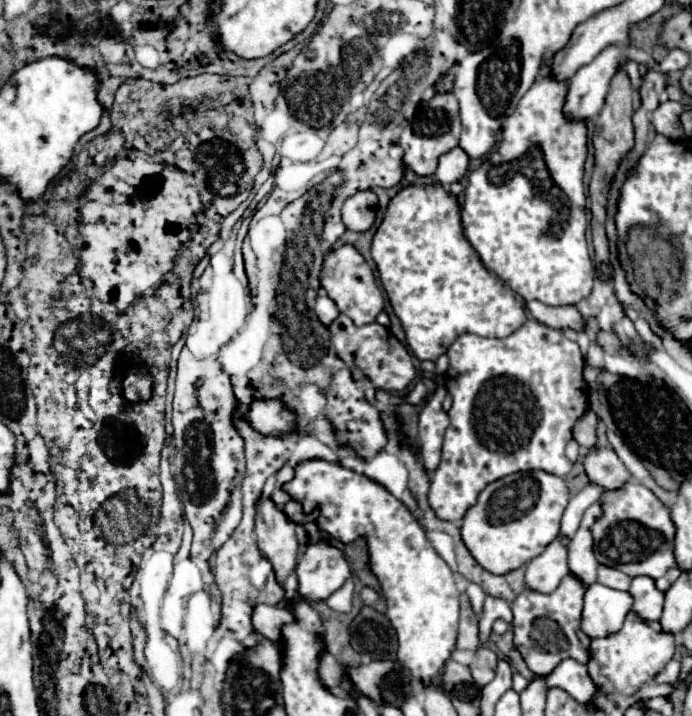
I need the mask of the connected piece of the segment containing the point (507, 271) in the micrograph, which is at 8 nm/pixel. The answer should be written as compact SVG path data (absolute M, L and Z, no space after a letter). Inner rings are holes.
M553 75L549 77L539 77L533 87L523 95L523 99L519 101L517 109L513 115L509 115L509 119L503 123L501 129L501 141L497 145L497 149L493 149L485 161L471 169L467 175L467 187L465 187L465 197L463 197L463 205L461 205L461 217L463 217L463 227L465 227L465 237L467 241L473 245L473 249L479 253L483 265L495 273L503 283L507 283L515 293L519 293L525 301L537 299L545 305L577 305L581 299L585 299L591 289L593 289L593 277L595 277L595 267L591 263L589 257L589 249L587 249L587 211L585 211L585 183L583 183L583 165L587 161L587 123L583 119L567 119L565 117L565 99L567 99L567 91L569 91L569 81L557 81ZM543 163L549 171L549 175L543 175Z

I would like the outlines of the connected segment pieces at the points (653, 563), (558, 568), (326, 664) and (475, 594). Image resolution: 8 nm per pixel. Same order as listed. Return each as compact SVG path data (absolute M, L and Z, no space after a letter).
M627 481L621 489L603 493L603 517L593 525L597 543L597 561L607 567L617 567L629 577L649 575L659 579L669 567L675 567L675 523L669 509L647 487Z
M561 535L539 557L531 559L525 571L525 585L541 593L555 591L561 579L569 573L567 565L569 543L571 541L565 535Z
M325 651L319 659L319 677L327 687L335 687L339 683L339 675L341 675L341 667L337 665L337 661Z
M469 583L467 587L469 587L469 589L467 589L467 595L469 595L471 603L473 603L473 609L475 609L477 613L481 613L481 609L483 609L483 601L485 601L485 593L483 593L477 585L473 585L473 583Z

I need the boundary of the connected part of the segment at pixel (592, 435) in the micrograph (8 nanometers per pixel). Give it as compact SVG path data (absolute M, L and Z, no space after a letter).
M587 411L579 421L577 427L573 429L573 439L583 445L583 447L595 447L597 445L597 435L599 435L599 415L595 411Z

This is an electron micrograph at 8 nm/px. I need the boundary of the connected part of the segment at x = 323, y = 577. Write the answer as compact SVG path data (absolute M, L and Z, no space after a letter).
M321 539L307 547L297 563L297 575L299 593L319 601L327 599L351 577L351 563L345 559L341 549L331 545L327 539Z

